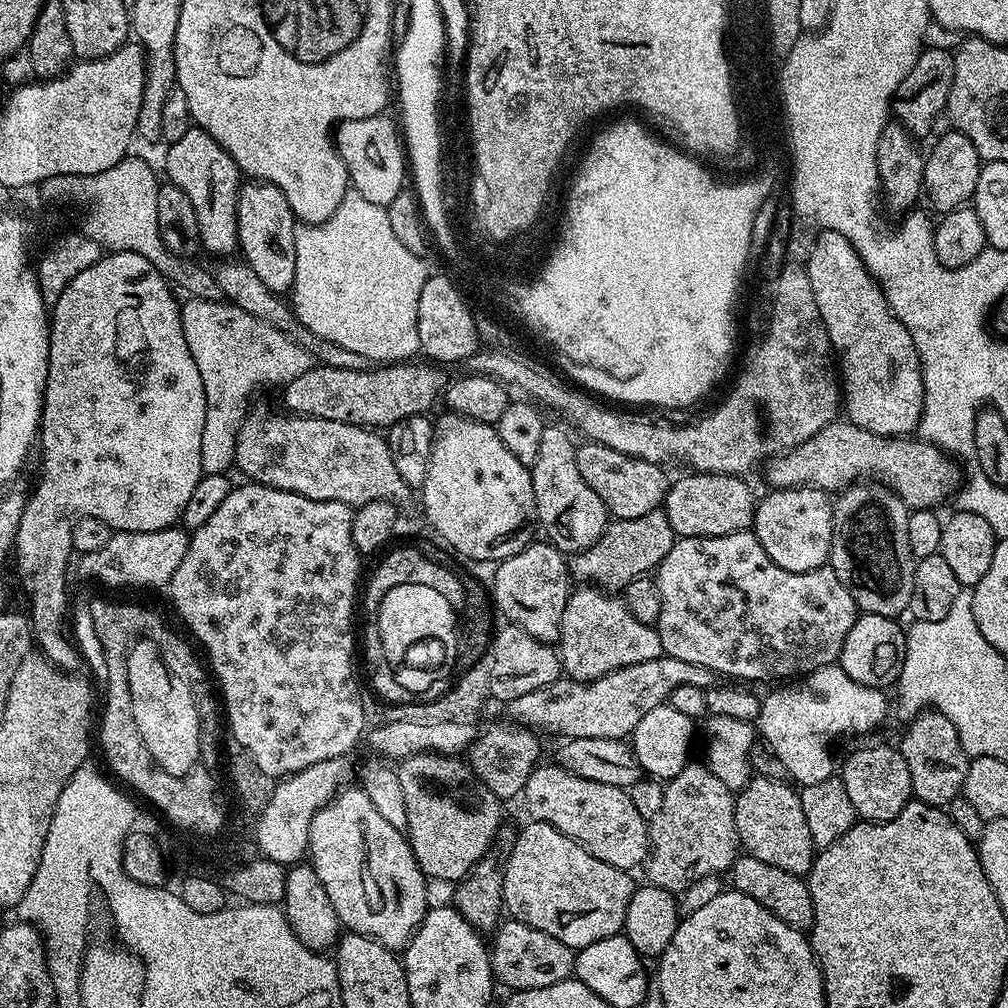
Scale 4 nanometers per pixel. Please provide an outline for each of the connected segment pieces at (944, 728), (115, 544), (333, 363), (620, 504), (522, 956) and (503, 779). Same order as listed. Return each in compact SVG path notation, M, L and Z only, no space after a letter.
M935 710L915 713L909 720L912 721L898 741L898 747L902 758L906 758L906 766L910 766L912 795L921 804L947 806L964 791L970 759L958 742L958 730L954 730L954 722L946 714Z
M173 526L162 530L117 532L99 550L83 552L76 566L84 578L92 578L112 588L160 588L172 580L182 558L186 558L189 533L183 527Z
M236 258L231 262L220 262L214 268L215 278L218 284L218 290L221 297L227 303L238 306L242 310L246 310L246 314L254 314L254 318L260 321L261 325L267 326L273 333L281 336L292 336L292 340L300 348L305 348L308 352L320 356L319 363L330 368L341 368L342 370L358 370L359 372L367 372L373 367L374 362L370 358L366 358L366 354L354 354L354 350L346 350L346 346L338 346L329 340L321 340L319 336L309 332L303 324L296 318L296 313L292 311L287 303L284 304L277 293L266 290L265 284L258 278L258 274L254 274L254 270L250 270L250 266L245 264L243 259Z
M591 442L581 443L576 449L576 457L578 470L582 473L582 478L586 478L586 486L590 486L590 490L594 490L598 498L602 498L602 502L608 507L609 517L633 520L642 518L642 514L657 511L663 505L670 476L664 473L667 471L661 465Z
M508 918L495 929L492 938L492 975L499 983L501 980L508 990L521 992L542 986L554 986L554 982L567 980L576 971L574 949L566 946L566 942L558 942L558 938L542 930L534 930L534 926L526 926L522 922Z
M515 722L507 723L496 724L489 732L481 731L466 752L466 763L472 773L490 790L494 790L494 794L502 802L509 802L508 800L514 799L515 796L517 799L523 793L533 768L537 767L541 759L541 737L531 728L525 728Z

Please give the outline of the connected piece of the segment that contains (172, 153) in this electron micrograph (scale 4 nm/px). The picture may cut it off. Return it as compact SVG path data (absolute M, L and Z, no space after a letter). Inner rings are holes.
M195 126L186 130L178 142L167 145L166 151L164 168L168 171L167 183L178 186L178 190L184 191L186 198L190 198L190 206L194 206L194 218L198 218L199 247L220 256L216 258L231 257L238 248L236 198L242 187L240 167L220 143L210 138L206 130Z

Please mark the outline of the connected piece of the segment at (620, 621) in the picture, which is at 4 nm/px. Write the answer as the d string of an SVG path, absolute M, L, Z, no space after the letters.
M580 586L571 593L566 602L566 610L562 610L562 622L560 623L560 638L558 651L562 661L562 668L571 679L596 680L600 676L610 674L616 668L625 668L638 662L646 662L650 658L658 658L664 655L662 638L657 634L655 627L650 624L638 622L634 614L630 614L628 605L619 595L607 590L601 590L595 586Z

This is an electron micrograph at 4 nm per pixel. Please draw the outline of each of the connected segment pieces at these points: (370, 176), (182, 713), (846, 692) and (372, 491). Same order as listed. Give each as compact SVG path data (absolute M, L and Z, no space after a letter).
M381 114L341 120L334 132L336 150L346 166L351 187L362 194L366 202L381 206L394 202L394 198L398 198L400 191L406 187L406 148L402 143L402 132L395 119L387 120L386 117L387 115Z
M137 639L128 649L126 678L133 706L134 723L153 761L170 775L184 776L200 764L199 716L191 686L160 657L157 643Z
M839 663L816 668L813 672L773 688L776 689L760 701L758 732L763 743L772 748L774 754L778 754L778 758L782 758L782 766L786 766L789 777L800 786L826 782L826 778L834 774L832 743L839 736L860 736L863 732L872 732L888 716L888 700L884 697L885 693L879 688L854 682L854 678L850 678L850 674L846 674L846 670L842 670Z
M249 411L240 425L236 439L235 467L245 472L249 481L265 484L283 492L302 494L315 500L333 500L349 506L359 506L375 500L401 502L410 495L407 484L402 482L387 439L379 431L365 428L363 424L347 424L317 416L298 416L287 411Z

